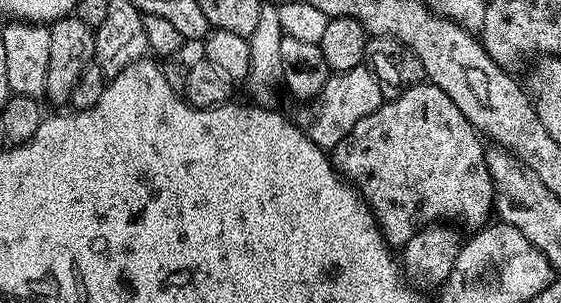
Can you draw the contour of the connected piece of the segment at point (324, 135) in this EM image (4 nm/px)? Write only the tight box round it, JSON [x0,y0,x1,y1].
[294,64,386,152]

